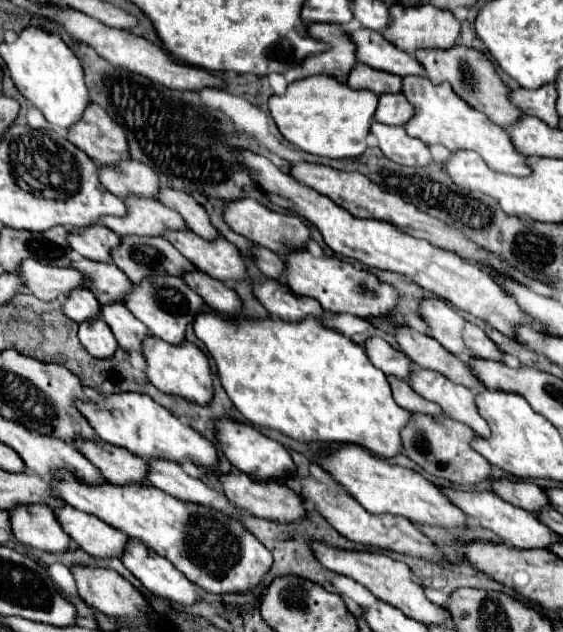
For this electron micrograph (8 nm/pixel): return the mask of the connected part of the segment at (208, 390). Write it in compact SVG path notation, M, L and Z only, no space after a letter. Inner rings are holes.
M153 335L143 339L143 357L147 361L147 379L163 393L185 397L187 401L195 401L199 405L207 405L213 397L213 381L209 371L209 359L205 353L189 341L183 341L179 345L171 345L167 341L161 341Z

